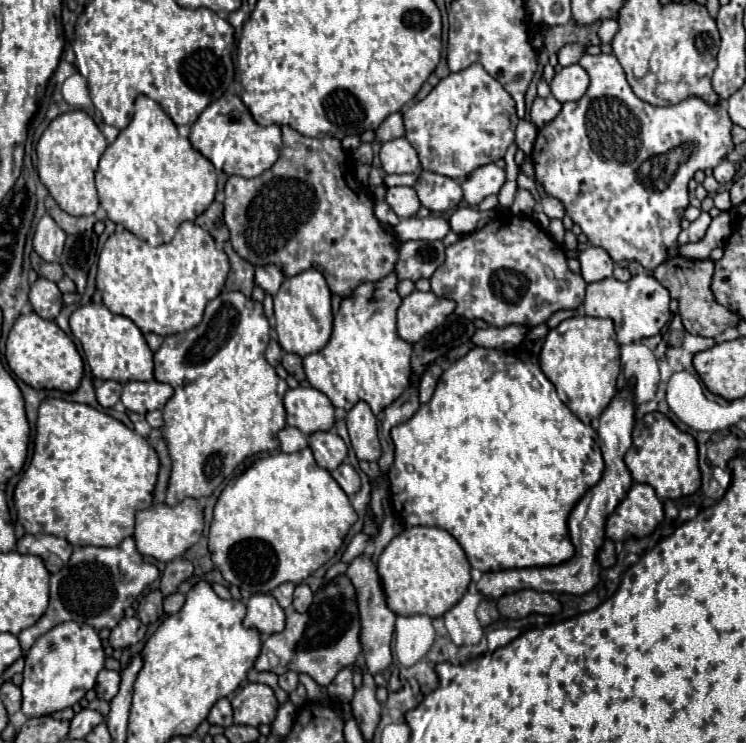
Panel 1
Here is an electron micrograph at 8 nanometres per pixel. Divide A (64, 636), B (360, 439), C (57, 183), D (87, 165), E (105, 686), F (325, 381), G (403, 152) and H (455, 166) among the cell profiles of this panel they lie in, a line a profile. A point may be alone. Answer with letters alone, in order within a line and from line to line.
A
B
C D
E
F
G
H

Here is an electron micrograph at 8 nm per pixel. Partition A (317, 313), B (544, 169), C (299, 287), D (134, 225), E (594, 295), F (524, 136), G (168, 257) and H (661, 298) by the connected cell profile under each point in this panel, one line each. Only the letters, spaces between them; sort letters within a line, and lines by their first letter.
A C
B
D
E H
F
G

